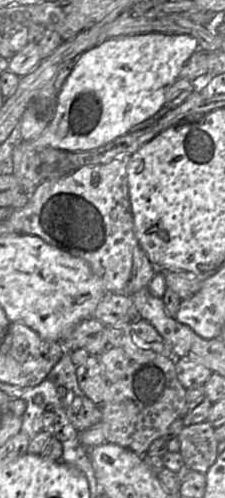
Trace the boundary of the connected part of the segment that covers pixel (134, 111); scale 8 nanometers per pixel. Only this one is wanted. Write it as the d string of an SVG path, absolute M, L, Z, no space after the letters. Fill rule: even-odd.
M148 32L113 37L85 51L78 57L57 95L48 127L37 138L20 142L21 150L40 152L45 148L55 148L70 152L91 151L125 135L165 105L167 92L179 78L183 65L197 50L198 42L191 35Z

